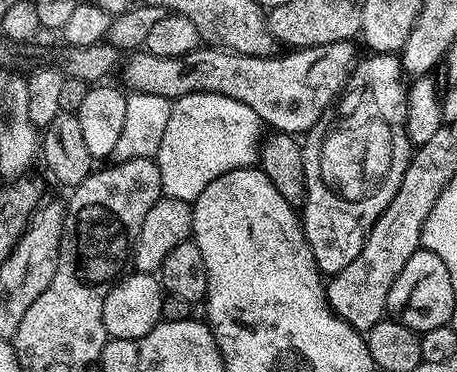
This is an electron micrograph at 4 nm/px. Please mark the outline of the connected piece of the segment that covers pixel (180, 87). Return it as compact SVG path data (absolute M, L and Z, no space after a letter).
M340 41L339 43L331 43L330 45L316 45L310 49L293 49L292 51L286 52L289 53L286 55L286 57L280 57L280 55L274 55L272 57L252 57L251 55L243 55L242 53L231 53L229 50L222 49L220 47L199 47L195 51L191 51L182 57L160 57L159 55L151 55L150 53L144 51L133 51L126 56L129 57L126 59L126 61L124 58L123 64L120 66L119 73L121 71L122 81L120 81L120 84L124 86L126 90L134 93L142 93L143 95L163 95L164 97L168 97L170 99L186 97L192 93L214 93L215 95L227 95L227 99L235 99L247 107L251 107L251 111L255 111L255 115L259 115L259 119L266 126L268 126L270 130L278 133L305 135L308 134L310 129L312 129L316 121L318 121L319 118L327 112L330 106L336 102L337 98L344 90L345 83L348 81L350 73L353 72L353 67L355 64L353 47L355 47L353 41Z

